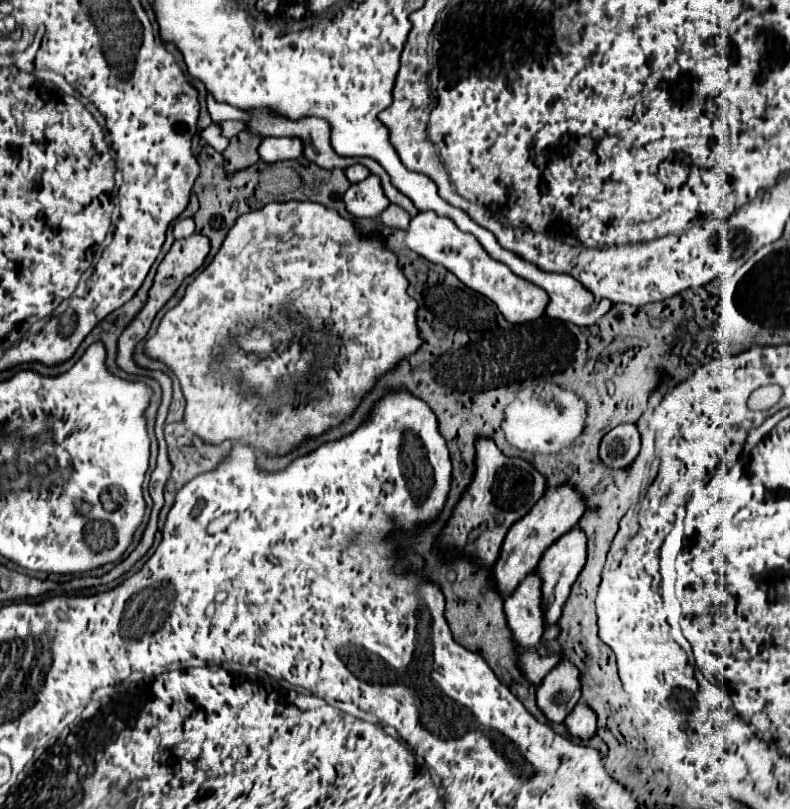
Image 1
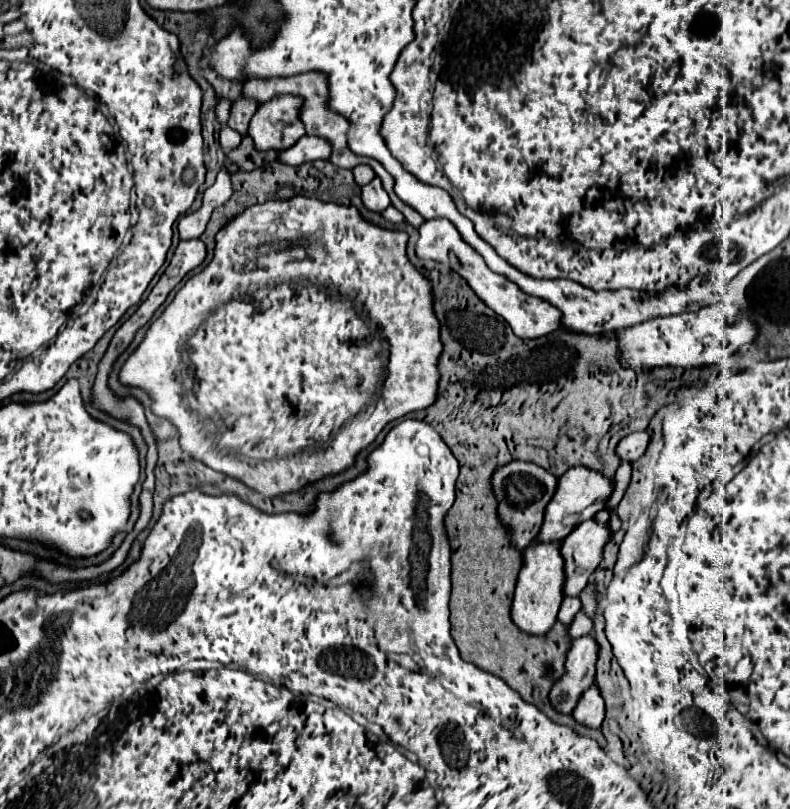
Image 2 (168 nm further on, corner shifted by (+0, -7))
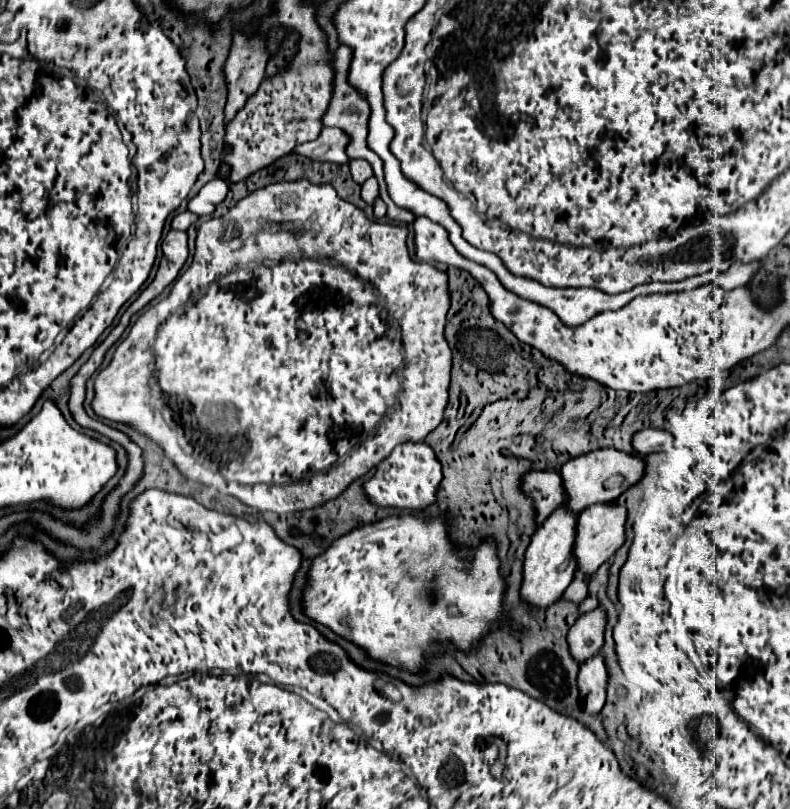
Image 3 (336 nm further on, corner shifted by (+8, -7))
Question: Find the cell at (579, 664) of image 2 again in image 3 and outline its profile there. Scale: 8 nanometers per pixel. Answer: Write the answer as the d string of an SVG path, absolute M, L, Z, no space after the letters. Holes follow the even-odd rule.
M602 606L582 614L574 628L570 628L568 644L572 656L582 664L594 652L598 652L604 646L604 630L606 630L606 612Z

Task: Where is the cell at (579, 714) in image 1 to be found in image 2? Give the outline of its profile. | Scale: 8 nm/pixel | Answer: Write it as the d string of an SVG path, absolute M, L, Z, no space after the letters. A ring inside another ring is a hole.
M590 688L582 694L578 706L572 712L574 720L588 726L588 728L600 728L604 720L604 700L598 696L598 688Z

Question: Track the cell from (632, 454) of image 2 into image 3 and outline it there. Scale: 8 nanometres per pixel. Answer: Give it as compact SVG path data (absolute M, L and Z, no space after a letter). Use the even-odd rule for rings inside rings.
M646 428L640 430L634 440L632 446L638 454L654 454L654 452L664 452L672 446L674 436L668 430L656 430L656 428Z

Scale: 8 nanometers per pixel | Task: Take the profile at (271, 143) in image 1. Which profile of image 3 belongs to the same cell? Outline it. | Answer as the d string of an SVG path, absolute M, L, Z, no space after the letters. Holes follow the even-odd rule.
M324 128L322 134L312 140L300 144L294 152L308 156L310 160L318 162L334 162L334 164L346 164L346 146L350 144L350 136L342 132L340 128Z

